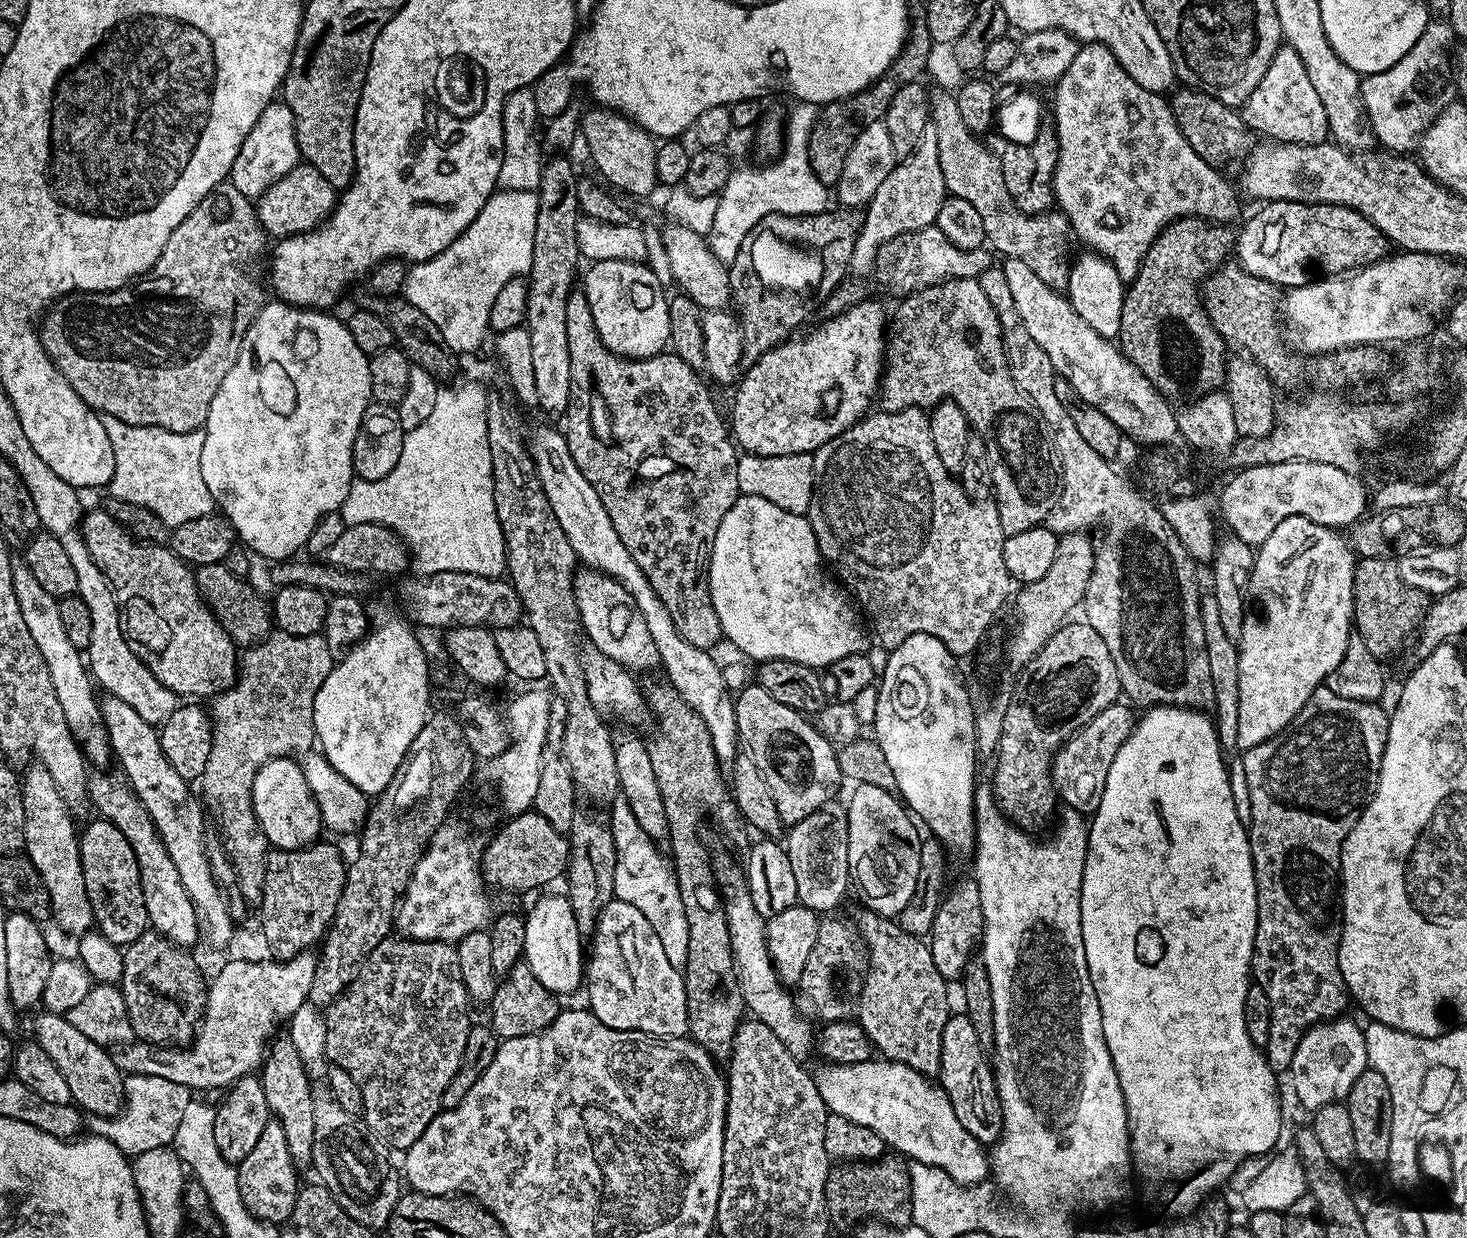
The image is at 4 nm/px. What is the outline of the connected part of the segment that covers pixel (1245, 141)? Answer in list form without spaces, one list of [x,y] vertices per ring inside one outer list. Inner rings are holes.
[[[1184,86],[1180,90],[1181,92],[1171,93],[1172,113],[1186,142],[1194,146],[1194,154],[1198,154],[1217,170],[1227,169],[1227,164],[1232,164],[1235,160],[1243,161],[1254,147],[1254,136],[1241,120],[1239,111],[1228,108],[1222,102],[1218,102],[1218,98],[1200,92],[1197,88]]]

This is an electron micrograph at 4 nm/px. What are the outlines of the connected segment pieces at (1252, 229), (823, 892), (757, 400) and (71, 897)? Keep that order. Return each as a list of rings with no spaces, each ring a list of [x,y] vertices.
[[[1269,200],[1244,224],[1241,232],[1234,236],[1234,260],[1246,269],[1254,278],[1262,278],[1275,284],[1277,289],[1287,290],[1326,276],[1339,276],[1365,268],[1368,264],[1377,264],[1390,252],[1390,241],[1366,219],[1361,212],[1346,206],[1333,204],[1303,204],[1289,200]]]
[[[836,803],[823,804],[814,814],[810,814],[810,818],[802,818],[802,822],[787,829],[786,847],[798,891],[796,899],[803,907],[811,908],[817,914],[828,914],[831,908],[838,907],[852,880],[848,811],[843,803]]]
[[[864,300],[826,321],[805,340],[796,339],[789,338],[762,354],[747,365],[748,373],[739,377],[740,389],[732,404],[732,420],[730,416],[730,435],[747,455],[815,454],[823,444],[863,420],[871,409],[868,407],[871,404],[873,407],[877,399],[886,363],[886,316],[884,320],[883,310],[874,301]]]
[[[32,762],[25,772],[22,772],[22,791],[24,794],[24,813],[26,814],[26,830],[24,831],[24,847],[30,862],[42,874],[42,882],[46,882],[46,890],[50,894],[52,920],[64,932],[69,932],[72,938],[79,938],[84,932],[91,932],[94,928],[92,907],[86,894],[86,878],[82,874],[80,861],[80,838],[78,828],[72,825],[70,805],[62,798],[54,778],[50,778],[50,770],[46,770],[39,762]]]

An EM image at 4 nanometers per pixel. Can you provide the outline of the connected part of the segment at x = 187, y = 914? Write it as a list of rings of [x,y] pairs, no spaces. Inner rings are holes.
[[[93,775],[90,780],[90,800],[96,803],[96,808],[100,811],[97,813],[103,819],[109,820],[114,826],[118,826],[118,830],[122,830],[126,842],[130,842],[130,846],[134,850],[134,858],[138,858],[138,870],[140,871],[140,881],[142,882],[142,898],[146,902],[149,925],[166,937],[169,943],[183,950],[191,949],[191,944],[196,939],[201,939],[202,929],[200,920],[196,917],[194,902],[186,894],[186,886],[182,886],[182,874],[178,874],[178,866],[174,866],[174,858],[170,858],[160,833],[156,831],[154,822],[148,817],[148,812],[140,805],[140,799],[137,798],[136,793],[128,787],[128,781],[119,775],[116,776]]]

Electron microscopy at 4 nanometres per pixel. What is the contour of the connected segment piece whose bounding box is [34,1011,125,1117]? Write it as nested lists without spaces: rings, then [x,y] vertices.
[[[41,1011],[36,1020],[35,1043],[50,1054],[54,1066],[62,1070],[62,1078],[66,1078],[66,1086],[70,1086],[72,1103],[85,1113],[93,1116],[114,1117],[124,1107],[124,1082],[119,1066],[113,1055],[103,1044],[90,1042],[86,1034],[82,1034],[74,1026],[70,1026],[67,1015],[59,1012]]]

